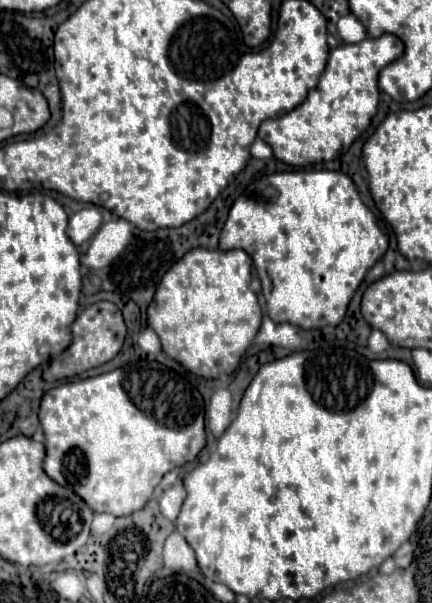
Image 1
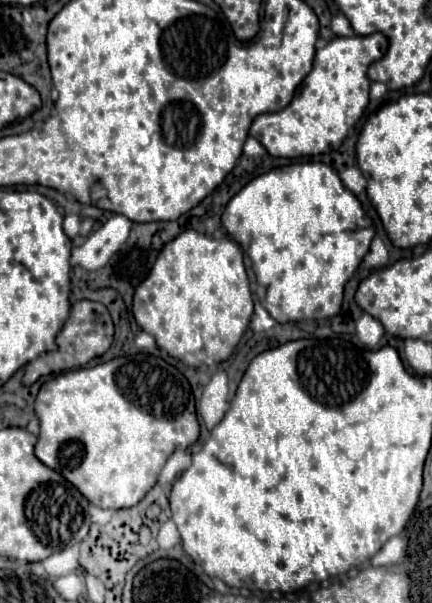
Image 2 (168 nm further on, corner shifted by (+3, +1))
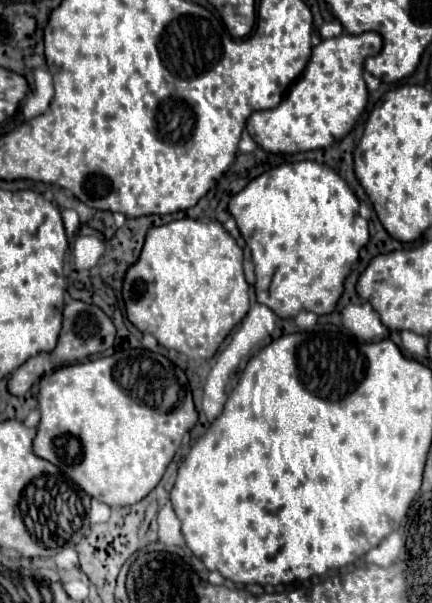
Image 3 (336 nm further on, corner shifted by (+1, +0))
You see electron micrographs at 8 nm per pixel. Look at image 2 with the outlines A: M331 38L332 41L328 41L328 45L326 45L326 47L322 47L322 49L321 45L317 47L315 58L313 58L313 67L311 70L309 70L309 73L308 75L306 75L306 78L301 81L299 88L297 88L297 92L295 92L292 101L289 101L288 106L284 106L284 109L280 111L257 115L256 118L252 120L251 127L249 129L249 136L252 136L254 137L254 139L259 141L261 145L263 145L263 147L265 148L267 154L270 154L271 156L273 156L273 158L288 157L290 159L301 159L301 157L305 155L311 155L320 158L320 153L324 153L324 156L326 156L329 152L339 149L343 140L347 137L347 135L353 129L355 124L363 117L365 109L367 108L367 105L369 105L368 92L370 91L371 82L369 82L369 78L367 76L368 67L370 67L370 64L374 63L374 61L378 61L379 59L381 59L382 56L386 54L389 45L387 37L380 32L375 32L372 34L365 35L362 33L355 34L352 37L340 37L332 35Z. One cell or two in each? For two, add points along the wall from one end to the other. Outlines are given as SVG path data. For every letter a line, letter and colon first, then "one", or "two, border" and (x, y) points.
A: one

